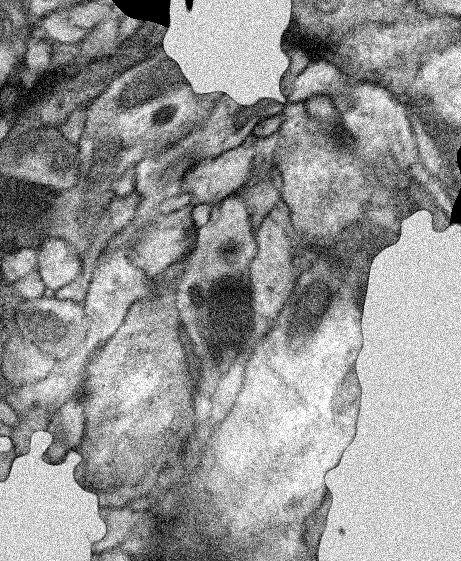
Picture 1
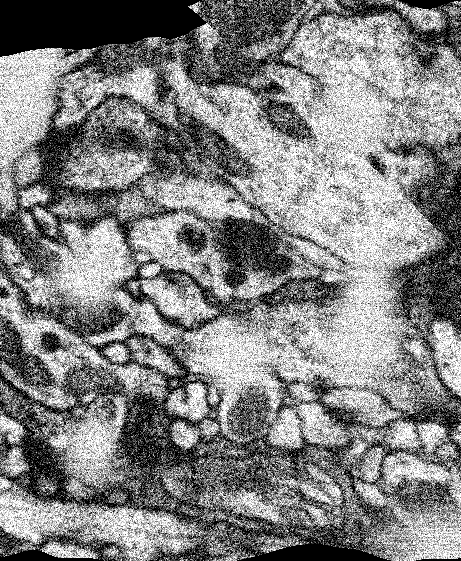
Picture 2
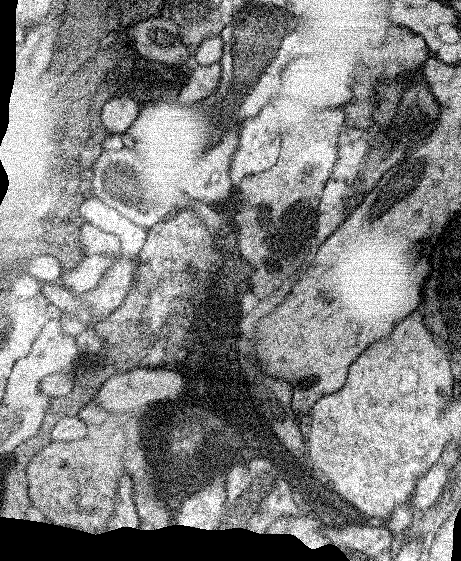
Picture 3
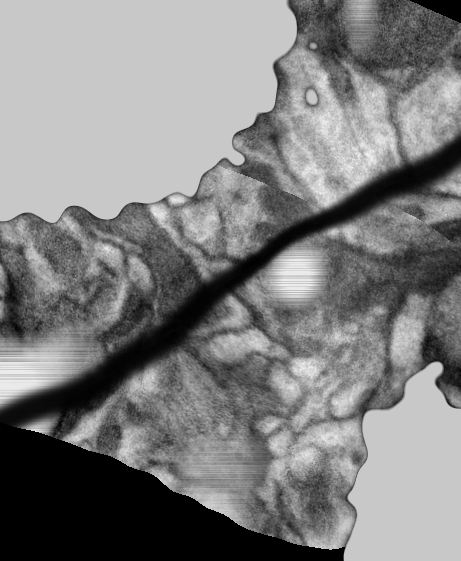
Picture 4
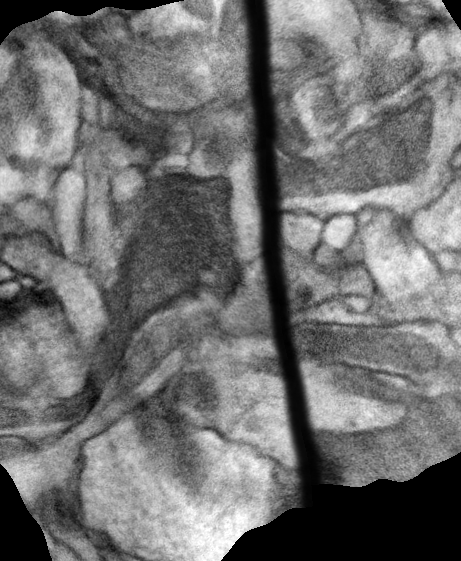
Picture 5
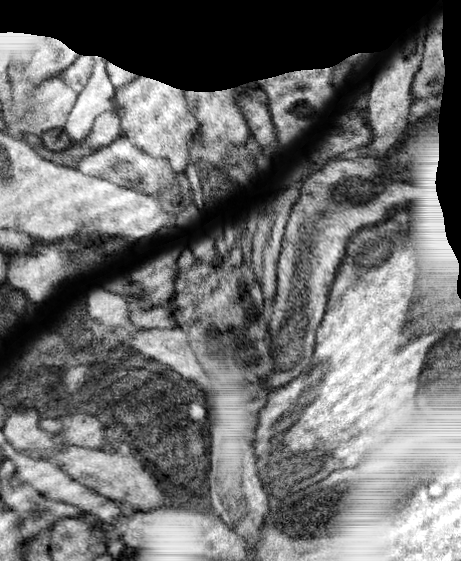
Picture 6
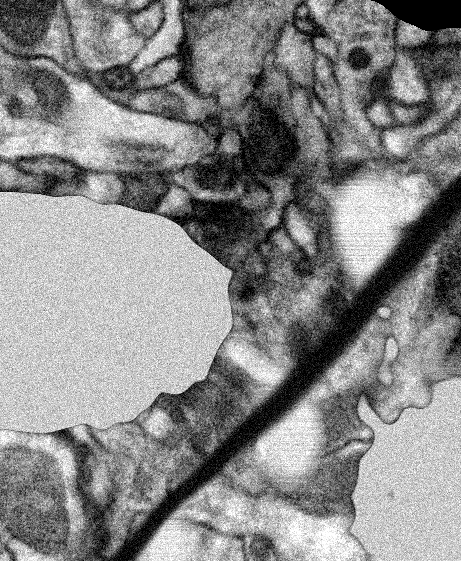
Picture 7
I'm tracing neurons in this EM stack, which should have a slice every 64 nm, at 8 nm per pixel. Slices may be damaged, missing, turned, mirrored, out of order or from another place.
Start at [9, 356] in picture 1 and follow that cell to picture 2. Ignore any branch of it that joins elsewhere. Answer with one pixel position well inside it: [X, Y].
[287, 435]

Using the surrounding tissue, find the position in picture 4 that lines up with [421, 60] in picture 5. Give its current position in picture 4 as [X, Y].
[28, 228]

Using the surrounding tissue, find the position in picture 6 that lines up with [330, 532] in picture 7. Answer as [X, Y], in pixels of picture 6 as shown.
[317, 558]

